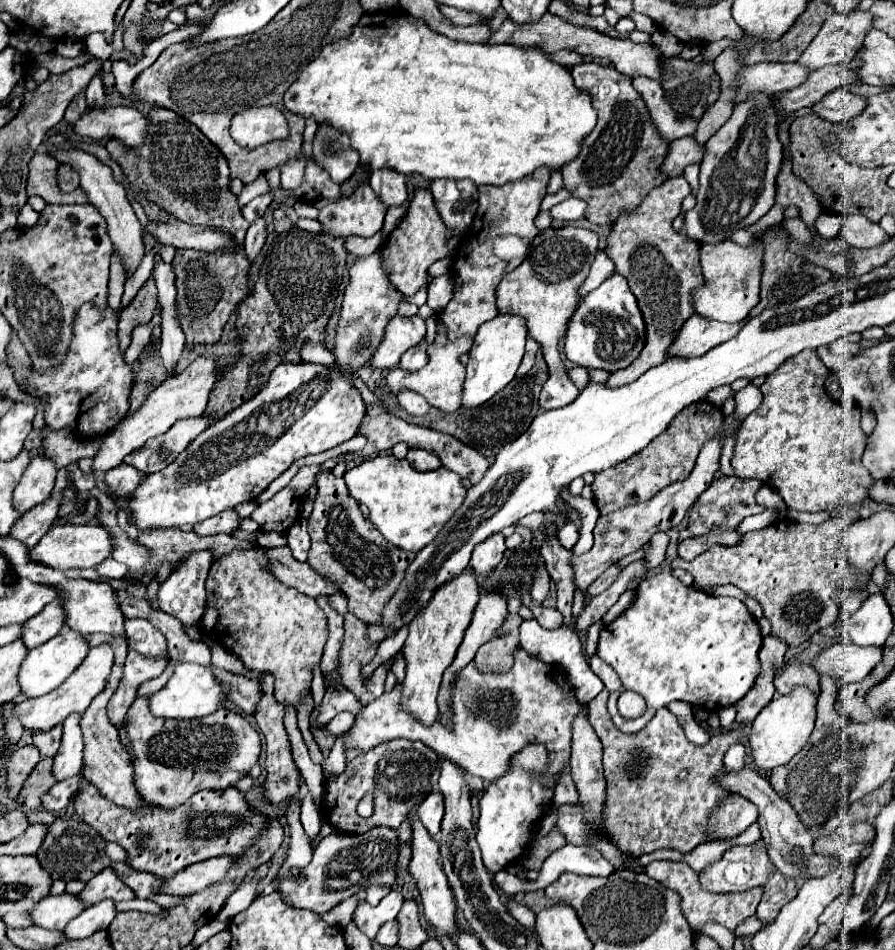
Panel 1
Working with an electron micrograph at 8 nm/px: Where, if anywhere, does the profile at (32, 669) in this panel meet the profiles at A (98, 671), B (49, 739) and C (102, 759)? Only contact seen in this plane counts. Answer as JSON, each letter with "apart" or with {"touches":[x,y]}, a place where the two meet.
{"A":{"touches":[65,680]},"B":"apart","C":{"touches":[89,641]}}

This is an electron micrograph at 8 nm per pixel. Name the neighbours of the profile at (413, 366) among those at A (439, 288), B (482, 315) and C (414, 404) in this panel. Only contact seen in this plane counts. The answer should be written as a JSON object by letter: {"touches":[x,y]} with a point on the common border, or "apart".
{"A":"apart","B":{"touches":[420,369]},"C":"apart"}

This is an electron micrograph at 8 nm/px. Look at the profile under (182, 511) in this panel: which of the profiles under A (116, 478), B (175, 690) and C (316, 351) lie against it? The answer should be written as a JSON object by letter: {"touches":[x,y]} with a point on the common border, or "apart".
{"A":{"touches":[139,484]},"B":"apart","C":{"touches":[319,362]}}

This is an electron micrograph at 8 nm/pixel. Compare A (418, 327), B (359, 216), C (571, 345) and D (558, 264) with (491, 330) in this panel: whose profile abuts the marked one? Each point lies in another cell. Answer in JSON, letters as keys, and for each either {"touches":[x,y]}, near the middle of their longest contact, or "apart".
{"A":"apart","B":"apart","C":"apart","D":{"touches":[522,316]}}

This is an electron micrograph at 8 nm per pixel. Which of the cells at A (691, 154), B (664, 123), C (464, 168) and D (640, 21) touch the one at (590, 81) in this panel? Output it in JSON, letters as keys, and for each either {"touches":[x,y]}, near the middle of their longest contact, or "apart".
{"A":{"touches":[663,161]},"B":{"touches":[649,112]},"C":{"touches":[594,108]},"D":"apart"}

